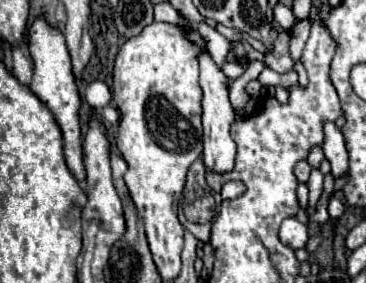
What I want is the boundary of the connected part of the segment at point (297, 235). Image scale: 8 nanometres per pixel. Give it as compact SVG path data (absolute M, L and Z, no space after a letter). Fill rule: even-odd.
M288 217L280 225L280 241L292 249L300 249L308 241L306 225L300 223L296 217Z

